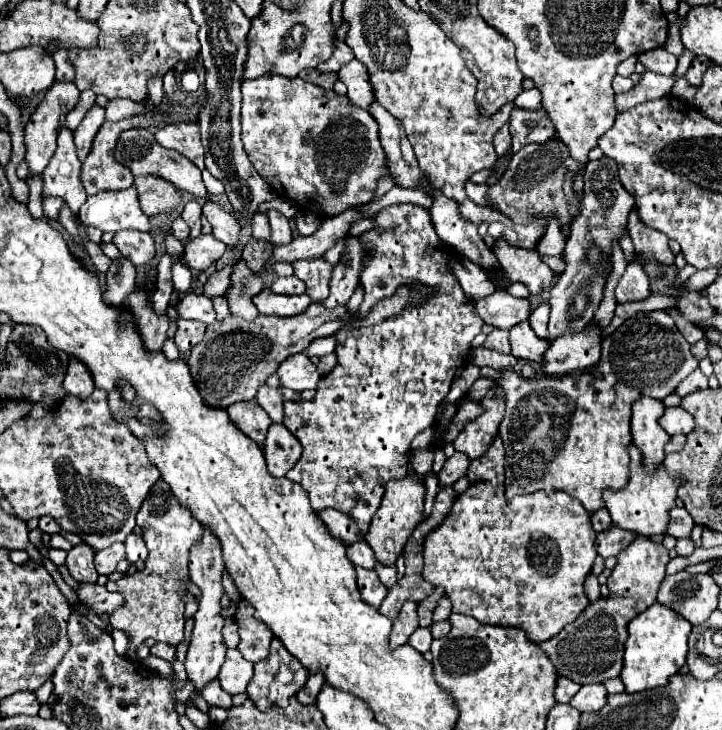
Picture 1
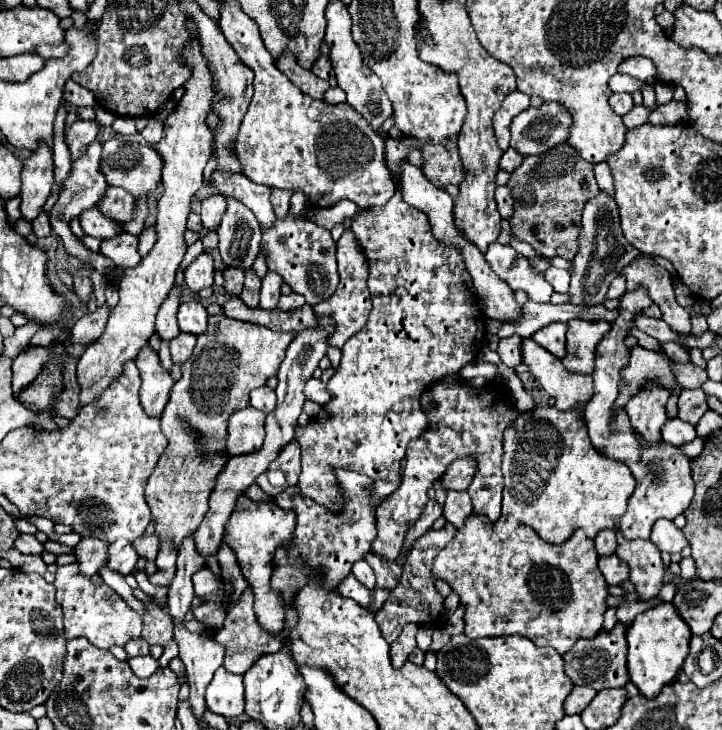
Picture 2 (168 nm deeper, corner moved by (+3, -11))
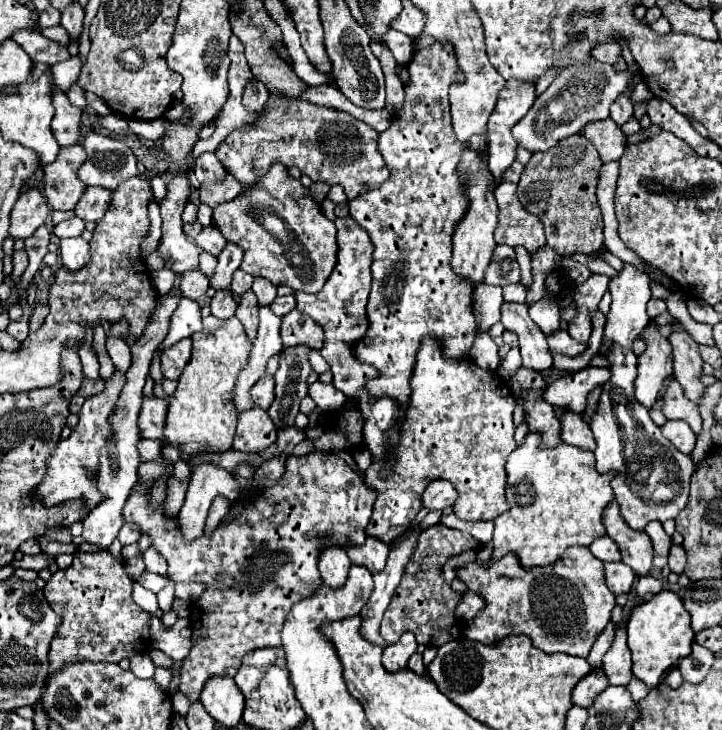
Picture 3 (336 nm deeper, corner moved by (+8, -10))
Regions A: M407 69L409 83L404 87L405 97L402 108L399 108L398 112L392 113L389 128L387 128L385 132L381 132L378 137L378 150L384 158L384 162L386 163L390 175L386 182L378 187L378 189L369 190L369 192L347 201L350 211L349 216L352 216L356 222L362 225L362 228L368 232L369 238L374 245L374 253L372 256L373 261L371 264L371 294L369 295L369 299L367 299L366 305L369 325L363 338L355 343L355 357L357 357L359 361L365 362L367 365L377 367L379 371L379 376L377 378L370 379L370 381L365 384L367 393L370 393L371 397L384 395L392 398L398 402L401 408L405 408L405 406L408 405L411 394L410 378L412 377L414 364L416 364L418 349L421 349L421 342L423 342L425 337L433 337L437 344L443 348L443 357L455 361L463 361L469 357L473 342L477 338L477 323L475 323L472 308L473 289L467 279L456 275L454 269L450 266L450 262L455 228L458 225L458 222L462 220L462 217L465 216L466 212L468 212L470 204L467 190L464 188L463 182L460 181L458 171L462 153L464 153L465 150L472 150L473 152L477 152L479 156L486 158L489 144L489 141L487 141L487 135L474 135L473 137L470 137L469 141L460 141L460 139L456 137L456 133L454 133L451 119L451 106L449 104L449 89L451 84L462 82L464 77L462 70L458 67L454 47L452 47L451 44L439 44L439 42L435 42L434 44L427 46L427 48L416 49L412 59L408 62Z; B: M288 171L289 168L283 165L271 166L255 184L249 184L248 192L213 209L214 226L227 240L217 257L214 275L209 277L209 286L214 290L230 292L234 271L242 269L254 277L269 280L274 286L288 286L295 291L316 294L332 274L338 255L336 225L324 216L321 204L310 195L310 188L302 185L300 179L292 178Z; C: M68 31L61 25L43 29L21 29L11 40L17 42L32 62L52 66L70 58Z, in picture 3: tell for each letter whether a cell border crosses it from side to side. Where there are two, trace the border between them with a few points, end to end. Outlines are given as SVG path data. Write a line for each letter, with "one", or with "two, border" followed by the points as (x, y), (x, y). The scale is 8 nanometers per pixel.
A: one
B: two, border (227, 243), (232, 242), (242, 250), (239, 268)
C: two, border (40, 29), (46, 37), (66, 47)

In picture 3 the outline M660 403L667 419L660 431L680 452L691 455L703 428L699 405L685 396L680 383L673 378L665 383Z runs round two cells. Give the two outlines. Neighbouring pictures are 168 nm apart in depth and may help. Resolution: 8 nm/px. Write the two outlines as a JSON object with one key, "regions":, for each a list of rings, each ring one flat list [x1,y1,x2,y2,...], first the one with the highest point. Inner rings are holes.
{"regions":[[[669,378,660,397,661,410,667,420,683,420,687,422,696,435,701,434,703,420,699,405,685,396,680,383]],[[667,420,660,427,660,431,680,452,686,455,692,454,694,447,696,447,697,435,687,425,687,422,683,420]]]}

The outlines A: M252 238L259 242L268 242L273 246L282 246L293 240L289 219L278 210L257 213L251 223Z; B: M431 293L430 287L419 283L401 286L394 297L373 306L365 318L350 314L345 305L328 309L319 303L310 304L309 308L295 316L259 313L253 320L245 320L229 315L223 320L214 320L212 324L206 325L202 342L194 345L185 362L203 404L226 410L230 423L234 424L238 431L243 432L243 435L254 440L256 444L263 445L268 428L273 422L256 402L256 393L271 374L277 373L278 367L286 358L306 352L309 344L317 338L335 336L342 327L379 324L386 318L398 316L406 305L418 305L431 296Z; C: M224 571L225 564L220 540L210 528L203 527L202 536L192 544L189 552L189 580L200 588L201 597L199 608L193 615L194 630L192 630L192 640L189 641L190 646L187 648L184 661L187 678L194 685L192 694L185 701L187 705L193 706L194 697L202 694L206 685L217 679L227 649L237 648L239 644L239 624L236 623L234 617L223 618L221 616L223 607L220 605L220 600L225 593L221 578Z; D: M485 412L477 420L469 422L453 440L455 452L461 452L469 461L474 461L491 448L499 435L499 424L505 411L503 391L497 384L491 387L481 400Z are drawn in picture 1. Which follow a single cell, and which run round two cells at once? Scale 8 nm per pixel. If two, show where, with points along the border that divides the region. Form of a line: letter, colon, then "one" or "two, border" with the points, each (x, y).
A: two, border (264, 213), (270, 229), (274, 245)
B: two, border (254, 400), (247, 399), (232, 403), (226, 410)
C: two, border (225, 618), (221, 629), (221, 637), (222, 644), (226, 649)
D: one

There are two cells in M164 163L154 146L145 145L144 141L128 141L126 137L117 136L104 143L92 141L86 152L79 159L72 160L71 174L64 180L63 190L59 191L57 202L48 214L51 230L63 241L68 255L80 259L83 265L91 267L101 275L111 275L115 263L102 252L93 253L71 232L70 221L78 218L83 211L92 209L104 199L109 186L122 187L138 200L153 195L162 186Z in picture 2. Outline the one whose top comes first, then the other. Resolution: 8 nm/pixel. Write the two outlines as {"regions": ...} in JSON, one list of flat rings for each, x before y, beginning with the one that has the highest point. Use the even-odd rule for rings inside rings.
{"regions":[[[117,136,102,143,100,170,110,186,122,187,138,200,153,195,162,186,164,163,154,146,145,145,144,141,128,141,126,137]],[[99,140,92,141,87,146,86,152,79,159,72,160,71,174,68,179,64,180,63,190,59,191,57,202,50,209,48,214,51,230,57,237,63,241,63,246,68,255,75,256,80,259,83,265,91,267,98,271,101,275,111,275,115,269,115,263,109,256,105,256,102,252,93,253,83,245,83,243,71,232,70,221,78,218,83,211,92,209,104,199,107,188,110,186,107,180,104,179,104,173,100,170,100,157,102,155,102,144]]]}

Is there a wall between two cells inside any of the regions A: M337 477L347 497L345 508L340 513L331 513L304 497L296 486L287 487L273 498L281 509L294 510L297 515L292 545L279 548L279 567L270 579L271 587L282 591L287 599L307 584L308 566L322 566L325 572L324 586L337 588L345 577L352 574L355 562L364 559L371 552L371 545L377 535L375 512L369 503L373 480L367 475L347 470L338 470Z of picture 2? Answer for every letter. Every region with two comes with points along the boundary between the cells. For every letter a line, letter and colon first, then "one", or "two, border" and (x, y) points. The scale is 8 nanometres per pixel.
A: one

